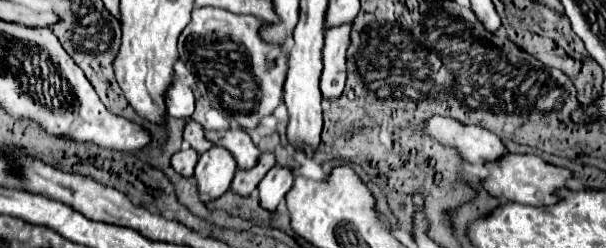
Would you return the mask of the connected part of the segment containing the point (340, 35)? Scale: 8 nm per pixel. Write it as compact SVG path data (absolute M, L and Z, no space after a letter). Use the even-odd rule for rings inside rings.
M341 24L325 32L321 74L321 92L325 100L333 100L343 92L347 44L351 44L351 24Z

